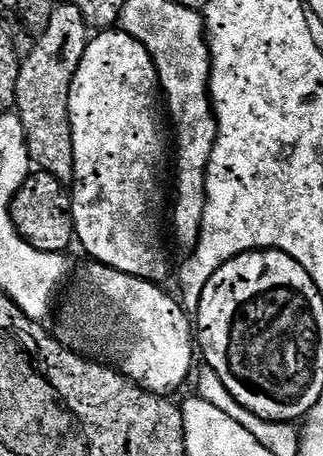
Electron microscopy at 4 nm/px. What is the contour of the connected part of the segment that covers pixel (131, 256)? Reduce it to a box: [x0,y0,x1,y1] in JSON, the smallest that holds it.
[69,29,169,281]

